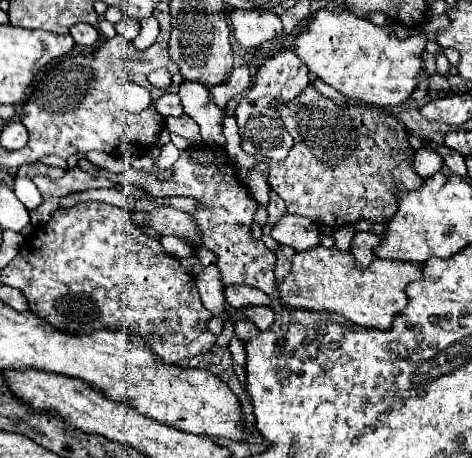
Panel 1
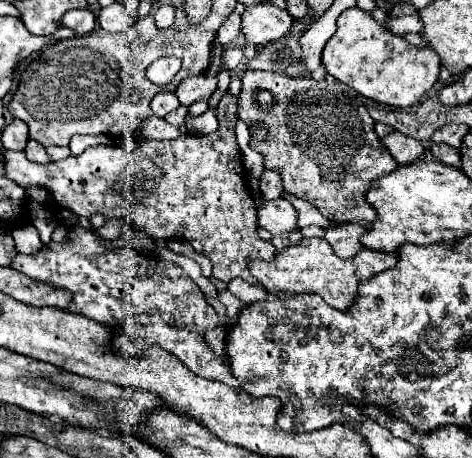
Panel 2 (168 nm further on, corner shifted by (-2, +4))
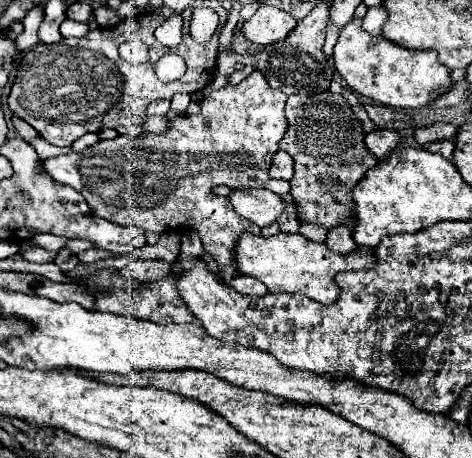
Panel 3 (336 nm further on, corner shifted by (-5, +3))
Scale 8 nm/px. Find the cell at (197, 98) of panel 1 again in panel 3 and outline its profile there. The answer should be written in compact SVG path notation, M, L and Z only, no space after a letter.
M178 93L176 97L172 97L172 107L170 107L170 109L172 109L172 113L176 113L176 115L184 115L188 103L190 103L190 97L184 95L184 93Z

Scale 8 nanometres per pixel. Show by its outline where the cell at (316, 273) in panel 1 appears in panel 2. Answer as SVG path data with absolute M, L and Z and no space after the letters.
M303 238L299 244L289 246L285 252L275 254L273 262L251 262L251 274L277 298L291 298L297 294L319 294L329 306L345 312L355 304L359 284L393 268L399 262L397 254L375 250L361 250L353 260L341 260L325 238Z

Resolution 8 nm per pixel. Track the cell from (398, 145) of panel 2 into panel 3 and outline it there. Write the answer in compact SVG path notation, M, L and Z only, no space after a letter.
M374 129L374 131L368 133L366 139L364 139L368 151L370 151L378 161L382 161L382 159L398 145L398 141L400 141L400 135L396 135L396 133L390 131L390 129L382 129L382 131L380 131L380 129Z

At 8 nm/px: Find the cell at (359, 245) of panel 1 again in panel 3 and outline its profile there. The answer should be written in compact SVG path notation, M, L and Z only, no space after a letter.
M346 223L328 229L328 235L326 235L324 243L334 253L352 253L352 251L356 251L356 243L352 241L352 227L346 225Z

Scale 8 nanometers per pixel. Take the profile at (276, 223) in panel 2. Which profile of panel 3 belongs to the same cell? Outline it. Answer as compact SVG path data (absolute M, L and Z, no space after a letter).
M232 189L228 199L236 215L256 223L258 227L272 225L284 211L282 199L268 189Z

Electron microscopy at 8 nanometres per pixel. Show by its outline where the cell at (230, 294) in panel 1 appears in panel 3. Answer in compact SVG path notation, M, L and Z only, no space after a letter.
M236 275L236 277L230 281L230 285L232 285L238 293L244 293L244 295L264 295L264 293L268 293L262 281L256 281L256 279L248 277L248 275Z

